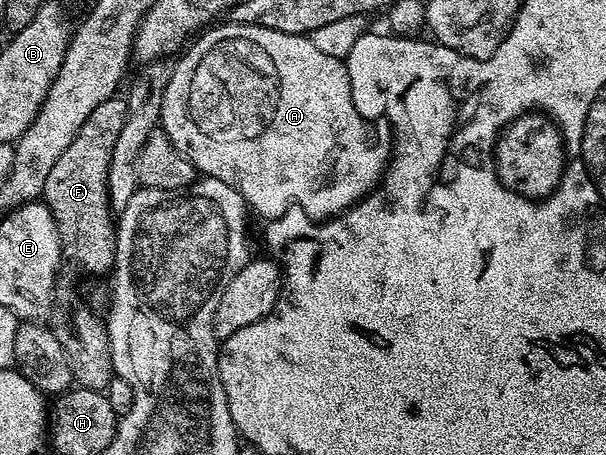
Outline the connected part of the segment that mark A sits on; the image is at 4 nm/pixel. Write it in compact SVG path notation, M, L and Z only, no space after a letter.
M244 21L222 23L208 26L194 40L196 43L192 42L178 56L179 64L176 62L167 76L161 101L159 127L167 134L169 141L173 141L175 148L193 164L196 172L202 173L210 180L225 181L225 185L237 189L237 193L241 193L241 197L247 202L248 208L254 214L256 211L263 221L281 217L287 212L289 205L301 208L308 217L316 221L330 219L333 215L348 211L354 203L358 203L375 190L379 186L379 180L383 178L383 172L387 170L389 147L367 128L366 121L359 116L360 108L351 100L351 82L346 62L337 57L329 57L329 53L321 53L321 49L317 49L317 45L313 45L313 41L307 35L290 35L276 29L254 27Z

